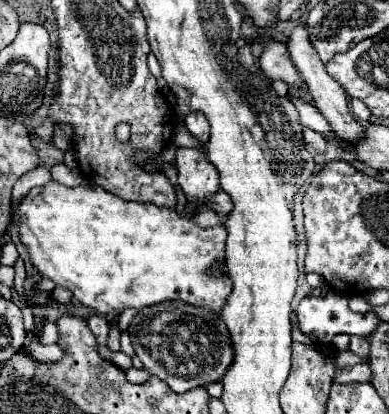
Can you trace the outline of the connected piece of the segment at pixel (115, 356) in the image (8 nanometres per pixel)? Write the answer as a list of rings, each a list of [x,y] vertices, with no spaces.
[[[99,345],[99,353],[101,353],[101,357],[105,357],[105,359],[109,359],[111,363],[115,363],[117,367],[121,367],[121,369],[131,369],[133,365],[131,365],[131,359],[123,353],[123,351],[109,351],[109,347],[103,347],[103,345]]]

